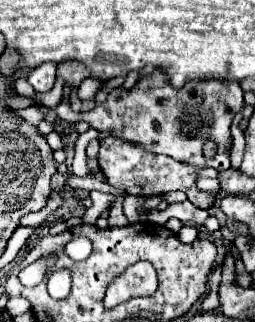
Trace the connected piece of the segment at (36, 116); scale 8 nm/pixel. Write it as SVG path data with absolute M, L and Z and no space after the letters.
M26 107L26 109L20 109L18 113L16 113L20 119L28 119L28 123L32 123L32 125L38 125L42 119L44 119L44 113L42 113L42 109L40 107Z

